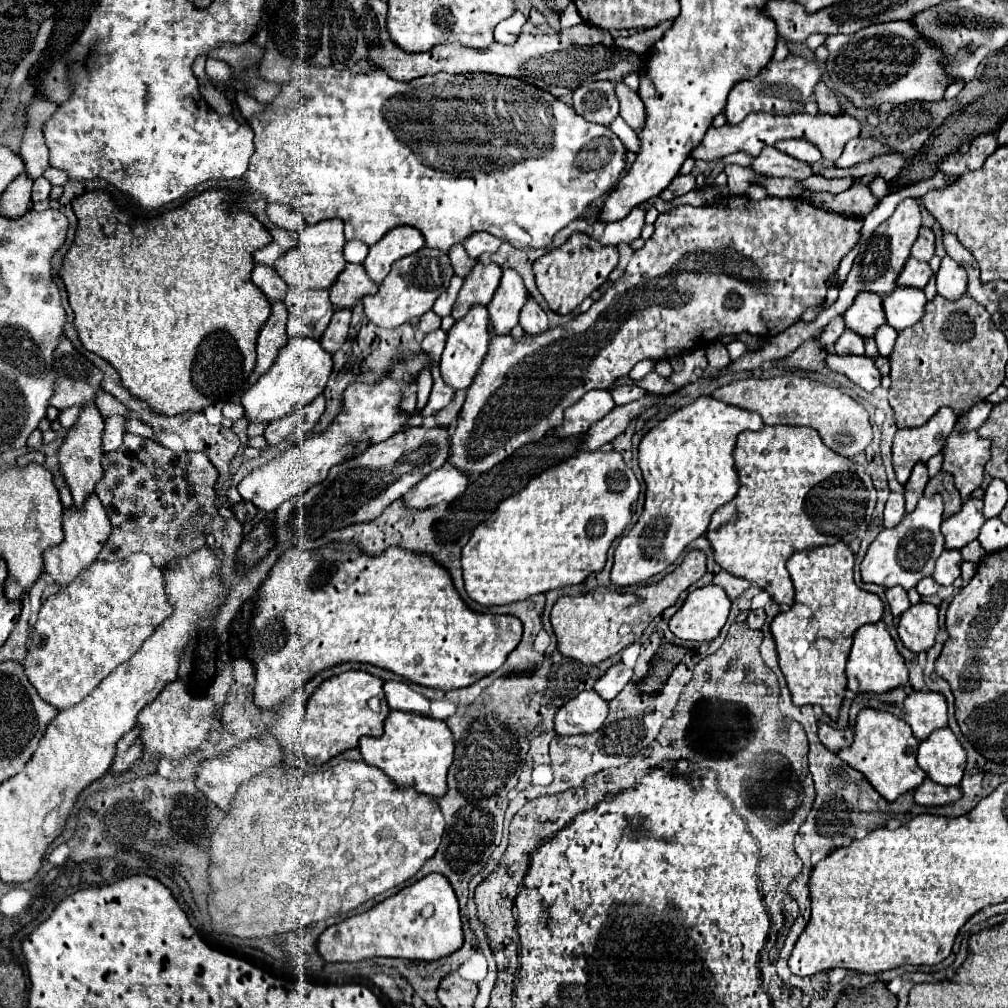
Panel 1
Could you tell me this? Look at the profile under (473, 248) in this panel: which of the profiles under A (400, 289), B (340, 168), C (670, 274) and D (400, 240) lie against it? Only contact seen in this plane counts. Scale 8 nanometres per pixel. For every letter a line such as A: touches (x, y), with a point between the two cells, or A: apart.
A: apart
B: touches (486, 233)
C: apart
D: apart

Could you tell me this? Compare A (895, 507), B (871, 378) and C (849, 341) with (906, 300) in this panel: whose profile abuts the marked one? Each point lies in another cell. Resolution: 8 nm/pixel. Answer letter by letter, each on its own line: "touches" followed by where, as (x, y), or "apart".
A: apart
B: apart
C: apart

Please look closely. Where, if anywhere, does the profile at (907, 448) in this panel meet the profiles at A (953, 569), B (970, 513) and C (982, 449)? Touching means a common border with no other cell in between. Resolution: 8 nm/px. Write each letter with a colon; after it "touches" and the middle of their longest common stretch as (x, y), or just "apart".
A: apart
B: apart
C: touches (946, 438)

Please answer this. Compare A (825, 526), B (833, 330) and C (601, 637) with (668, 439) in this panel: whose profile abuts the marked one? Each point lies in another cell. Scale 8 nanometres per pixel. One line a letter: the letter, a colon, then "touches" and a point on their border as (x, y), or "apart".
A: touches (736, 473)
B: apart
C: touches (620, 589)

